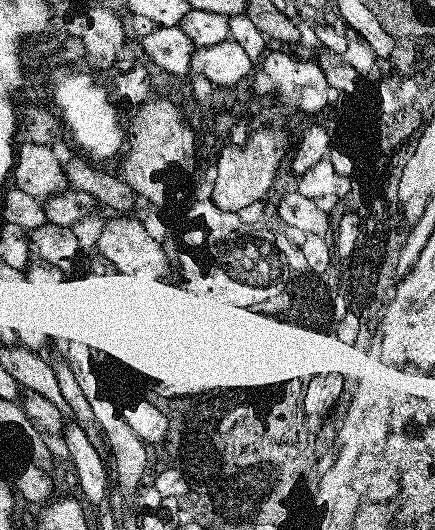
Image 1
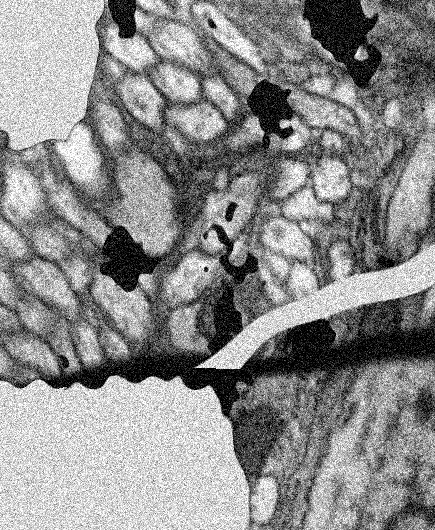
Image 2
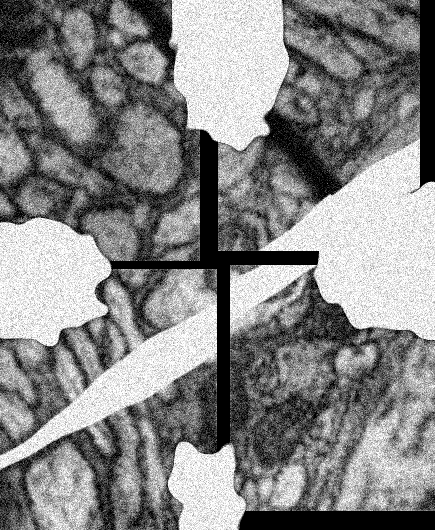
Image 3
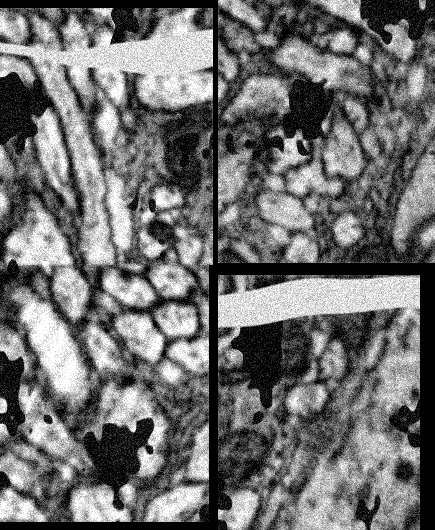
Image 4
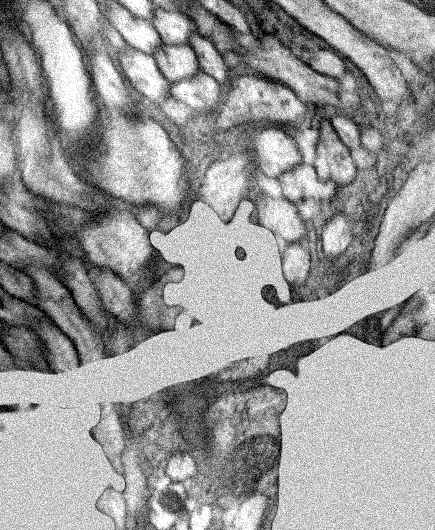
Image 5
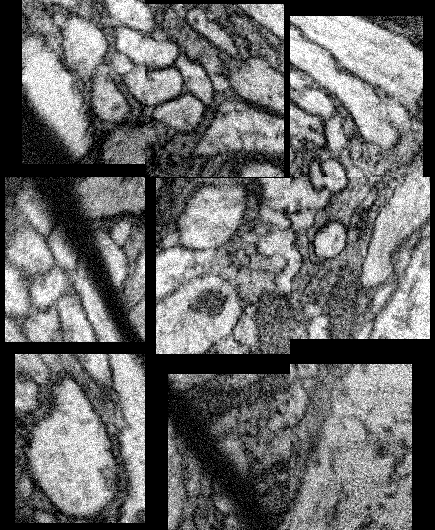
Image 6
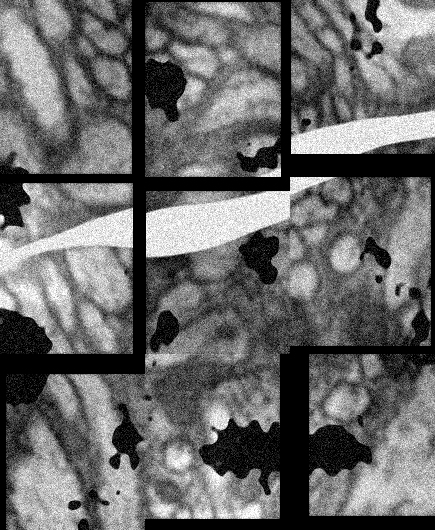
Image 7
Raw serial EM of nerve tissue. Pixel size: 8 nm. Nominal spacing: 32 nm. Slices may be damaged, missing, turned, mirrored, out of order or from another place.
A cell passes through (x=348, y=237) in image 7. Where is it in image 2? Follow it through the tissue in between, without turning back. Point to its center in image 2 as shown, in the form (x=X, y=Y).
(x=341, y=261)

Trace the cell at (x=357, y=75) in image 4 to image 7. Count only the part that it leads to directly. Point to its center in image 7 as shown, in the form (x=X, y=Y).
(x=265, y=44)

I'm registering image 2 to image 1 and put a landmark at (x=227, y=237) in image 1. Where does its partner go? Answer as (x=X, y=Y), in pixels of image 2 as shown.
(x=213, y=285)

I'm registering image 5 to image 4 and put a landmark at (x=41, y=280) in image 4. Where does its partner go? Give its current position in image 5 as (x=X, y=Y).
(x=58, y=0)

